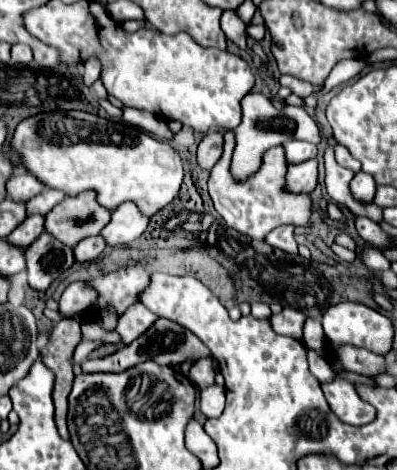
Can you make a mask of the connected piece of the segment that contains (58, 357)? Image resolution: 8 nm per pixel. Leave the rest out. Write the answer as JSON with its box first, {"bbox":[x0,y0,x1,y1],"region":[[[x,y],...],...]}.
{"bbox":[41,320,81,438],"region":[[[61,320],[51,328],[49,342],[41,350],[41,362],[53,370],[53,402],[55,402],[55,422],[59,434],[69,438],[67,430],[67,396],[73,384],[73,350],[81,342],[81,328],[75,320]]]}

